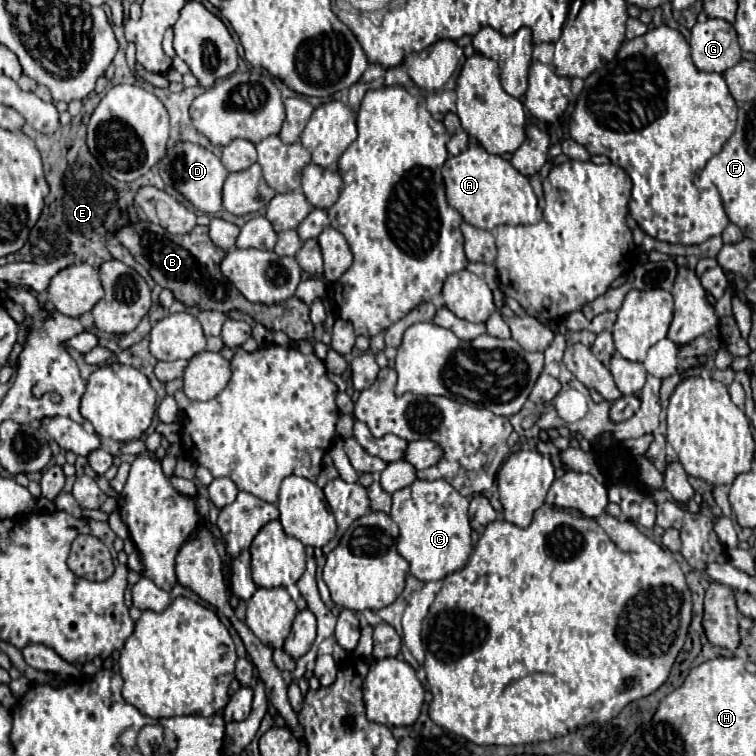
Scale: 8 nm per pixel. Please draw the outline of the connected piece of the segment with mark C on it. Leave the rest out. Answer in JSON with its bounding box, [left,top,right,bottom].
[392,480,472,582]

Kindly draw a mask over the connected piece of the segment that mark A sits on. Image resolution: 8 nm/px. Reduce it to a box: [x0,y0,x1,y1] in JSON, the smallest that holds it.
[442,144,542,230]

